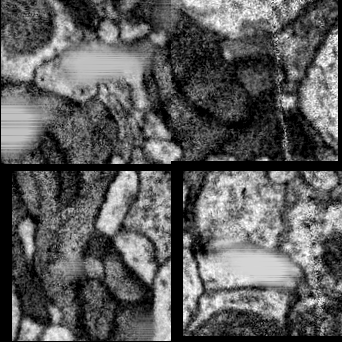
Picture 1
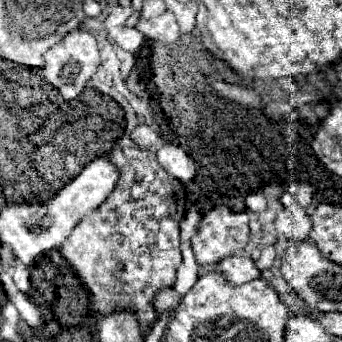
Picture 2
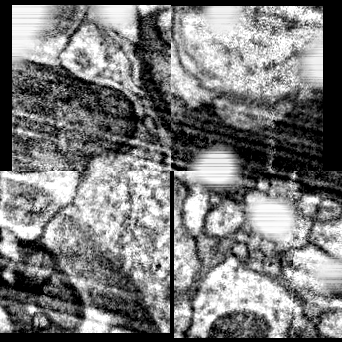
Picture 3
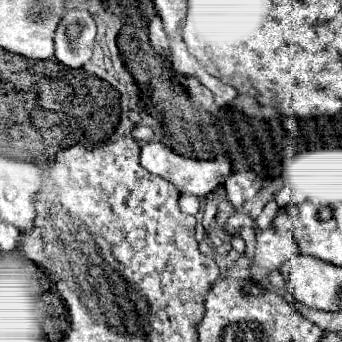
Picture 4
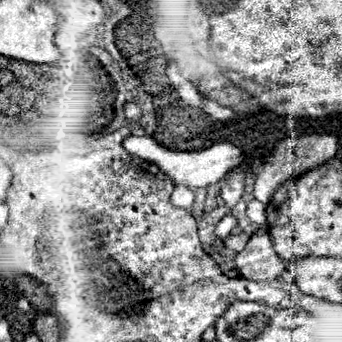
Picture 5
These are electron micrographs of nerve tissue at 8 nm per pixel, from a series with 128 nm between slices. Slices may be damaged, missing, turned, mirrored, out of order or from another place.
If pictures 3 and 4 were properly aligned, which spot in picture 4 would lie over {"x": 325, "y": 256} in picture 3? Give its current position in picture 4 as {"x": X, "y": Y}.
{"x": 323, "y": 261}

